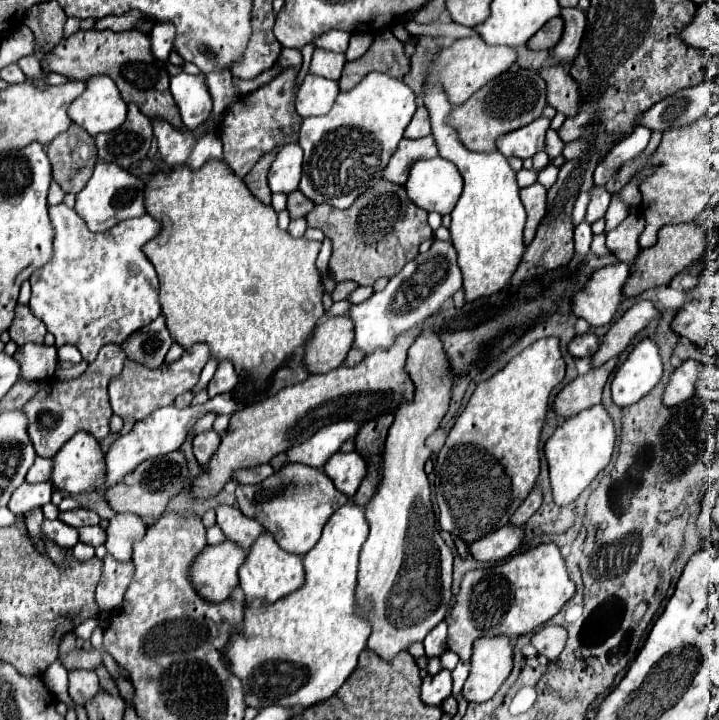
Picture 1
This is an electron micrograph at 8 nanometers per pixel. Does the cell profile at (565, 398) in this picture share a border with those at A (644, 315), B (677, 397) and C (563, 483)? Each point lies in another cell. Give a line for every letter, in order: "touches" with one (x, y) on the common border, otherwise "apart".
A: touches (605, 362)
B: apart
C: touches (583, 410)

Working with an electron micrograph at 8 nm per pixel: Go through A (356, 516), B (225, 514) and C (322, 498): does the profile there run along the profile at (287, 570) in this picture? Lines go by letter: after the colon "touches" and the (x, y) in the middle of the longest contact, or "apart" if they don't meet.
A: touches (286, 594)
B: touches (255, 541)
C: touches (281, 546)

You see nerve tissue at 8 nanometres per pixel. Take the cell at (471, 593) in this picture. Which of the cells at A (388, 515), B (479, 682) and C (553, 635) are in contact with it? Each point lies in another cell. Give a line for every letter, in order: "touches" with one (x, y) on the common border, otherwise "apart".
A: touches (450, 609)
B: touches (488, 636)
C: touches (540, 627)

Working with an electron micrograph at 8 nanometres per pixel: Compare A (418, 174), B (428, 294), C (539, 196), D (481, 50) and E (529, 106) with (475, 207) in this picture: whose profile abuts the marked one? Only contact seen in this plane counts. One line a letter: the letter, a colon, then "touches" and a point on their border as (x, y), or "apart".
A: touches (459, 174)
B: touches (457, 262)
C: touches (525, 214)
D: touches (443, 90)
E: touches (463, 142)

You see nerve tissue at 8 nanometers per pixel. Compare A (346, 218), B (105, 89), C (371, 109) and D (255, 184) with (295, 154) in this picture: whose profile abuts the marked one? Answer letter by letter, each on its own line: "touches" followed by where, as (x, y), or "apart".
A: apart
B: apart
C: touches (302, 164)
D: touches (267, 173)

